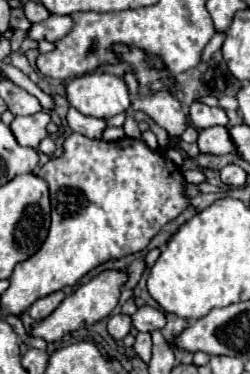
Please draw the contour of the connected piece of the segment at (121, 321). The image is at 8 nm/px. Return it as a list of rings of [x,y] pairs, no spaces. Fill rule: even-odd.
[[[114,314],[108,320],[108,332],[114,340],[122,340],[130,332],[130,328],[132,328],[132,320],[126,314]]]

